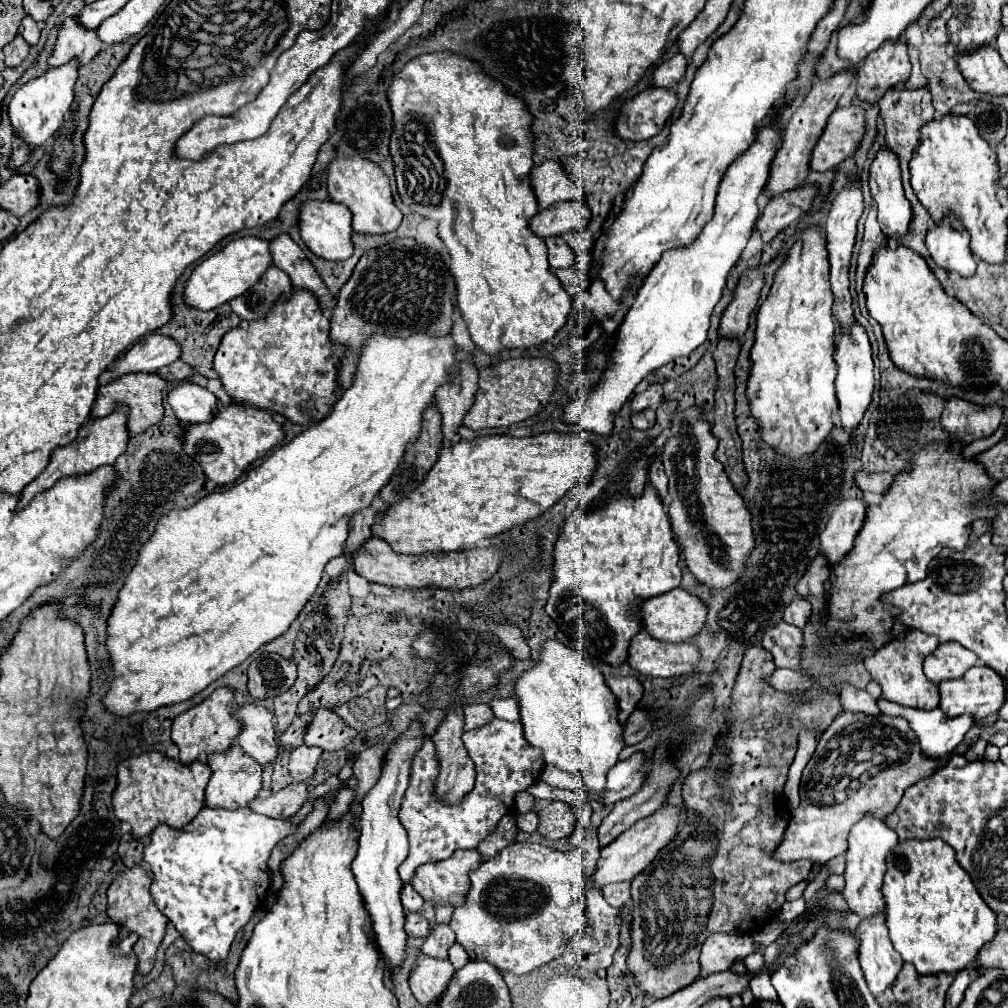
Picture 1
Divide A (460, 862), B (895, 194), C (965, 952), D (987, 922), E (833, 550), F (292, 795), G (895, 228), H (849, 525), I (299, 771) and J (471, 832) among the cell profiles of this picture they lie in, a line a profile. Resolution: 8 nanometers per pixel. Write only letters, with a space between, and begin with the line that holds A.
A
B G
C D
E H
F
I
J

